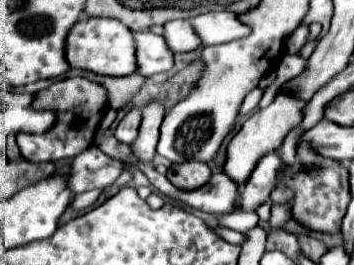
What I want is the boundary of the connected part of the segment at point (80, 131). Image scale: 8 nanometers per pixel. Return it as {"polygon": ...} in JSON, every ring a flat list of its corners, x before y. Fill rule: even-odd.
{"polygon":[[85,77,63,79,63,81,57,81,57,83,53,83,51,87,43,89,43,91,39,91,35,95,35,101,33,101,31,107,33,109,51,109,51,111,55,111,57,121,43,135,18,133,16,140,21,155,25,159,29,159,29,161,35,161,35,163,71,159,71,157,79,155,85,147,91,145,95,129,97,129,97,125,101,121,105,103,107,103,107,95,105,95,103,87,93,83,93,81,89,81,89,79,85,79],[65,95,69,95,69,99,75,99,75,111,71,111,71,103,65,103]]}

